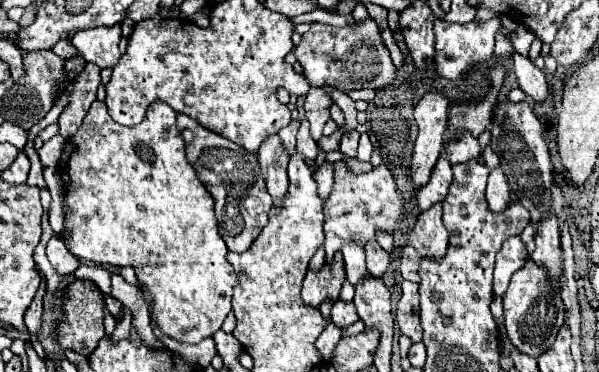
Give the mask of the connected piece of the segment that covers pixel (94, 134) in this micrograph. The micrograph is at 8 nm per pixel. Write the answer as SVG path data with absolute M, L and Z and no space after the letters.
M155 100L149 108L147 108L147 114L145 114L145 120L133 128L127 128L127 126L119 126L107 112L107 106L105 102L93 102L81 128L71 136L67 138L65 142L65 148L63 148L63 156L61 156L61 162L57 166L57 172L63 180L63 188L65 188L65 206L67 206L67 212L65 212L65 222L63 222L63 230L69 232L69 238L67 238L67 250L77 256L79 260L87 260L87 262L93 262L93 264L99 264L99 266L117 266L117 268L123 268L123 266L131 266L139 278L139 282L145 286L147 292L151 292L153 296L153 320L159 324L159 328L169 334L171 338L179 340L179 342L187 342L187 344L197 344L201 342L203 338L209 338L213 336L225 322L227 314L231 312L231 298L233 298L233 286L235 286L235 272L231 270L231 264L227 262L225 254L227 254L227 246L217 230L217 218L215 218L215 200L211 198L211 194L207 192L207 188L199 182L197 174L195 174L195 168L189 164L187 156L185 156L185 142L183 142L183 136L179 134L179 128L177 128L177 112L167 106L165 102L161 100Z

